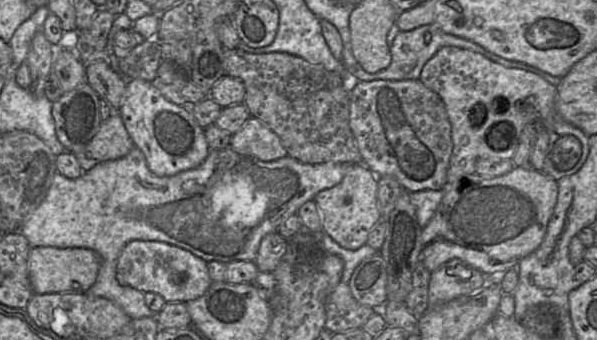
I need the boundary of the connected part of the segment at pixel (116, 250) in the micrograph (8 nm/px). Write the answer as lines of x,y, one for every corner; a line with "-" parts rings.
134,146
126,156
116,160
98,163
90,170
84,171
78,178
69,179
61,175
59,172
56,172
53,176
51,186
45,199
33,212
31,212
26,217
22,224
20,233
26,237
32,248
43,246
56,248
87,248
94,250
101,258
101,265
96,282
87,292
93,296
103,297
115,302
132,319
142,317
156,317
157,313
154,313
147,307
143,292
130,286
123,286
116,279
118,258
128,242
133,240
164,242
187,250
195,256
200,257
205,262
218,261
229,263
233,261
255,261
262,238
268,233
277,232
280,225
287,218
293,214
296,214
298,209
304,203
309,200
314,200
314,197
317,193
324,189
338,185
347,172
347,167
349,165
350,163
335,162
307,164
302,163
291,156
285,156
274,161
261,161
252,156
239,154
231,147
227,147
221,150
210,150
204,162
194,169
182,171
172,176
159,177
149,170
144,153
138,147

